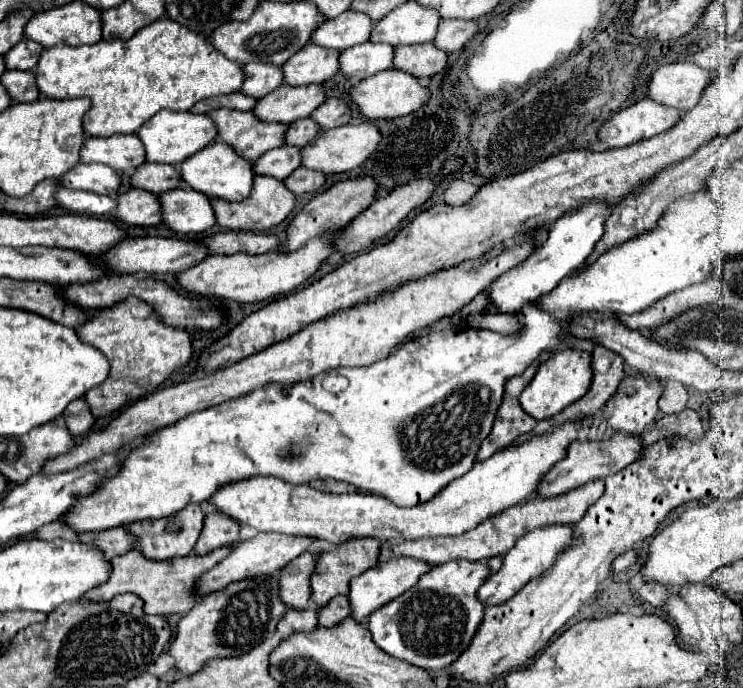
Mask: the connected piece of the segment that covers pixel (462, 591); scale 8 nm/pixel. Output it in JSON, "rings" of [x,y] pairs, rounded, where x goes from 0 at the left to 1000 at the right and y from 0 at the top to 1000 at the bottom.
{"rings":[[[611,814],[584,823],[549,860],[498,895],[495,916],[503,936],[525,953],[579,977],[603,971],[627,945],[649,907],[651,881],[641,872],[641,860],[657,837],[651,817]]]}

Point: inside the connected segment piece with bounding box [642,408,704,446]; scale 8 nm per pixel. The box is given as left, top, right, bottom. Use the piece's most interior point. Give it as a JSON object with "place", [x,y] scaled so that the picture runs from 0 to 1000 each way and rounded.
{"place":[925,615]}

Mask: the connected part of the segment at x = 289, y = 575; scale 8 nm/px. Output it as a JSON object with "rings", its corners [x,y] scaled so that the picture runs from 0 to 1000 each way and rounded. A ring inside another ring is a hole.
{"rings":[[[409,802],[377,828],[374,863],[380,866],[380,878],[390,881],[393,887],[417,884],[412,878],[417,872],[417,837],[423,831],[423,820],[425,820],[425,808]]]}

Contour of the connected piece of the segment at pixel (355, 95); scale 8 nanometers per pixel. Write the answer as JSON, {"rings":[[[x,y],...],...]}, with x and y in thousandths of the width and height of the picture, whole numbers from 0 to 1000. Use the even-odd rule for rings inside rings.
{"rings":[[[525,99],[517,105],[509,105],[493,116],[487,116],[485,122],[479,122],[474,131],[474,148],[485,157],[485,163],[495,172],[495,174],[509,174],[509,172],[536,172],[536,169],[546,169],[557,160],[563,160],[576,142],[579,142],[579,131],[576,125],[568,125],[563,119],[560,110],[541,105],[536,99]]]}

